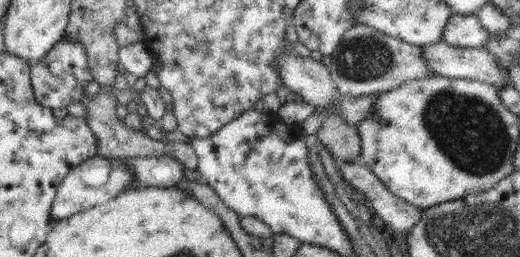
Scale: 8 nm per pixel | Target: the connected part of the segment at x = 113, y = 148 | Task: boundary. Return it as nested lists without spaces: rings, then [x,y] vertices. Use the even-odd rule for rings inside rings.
[[[114,86],[104,87],[104,90],[98,92],[95,97],[89,97],[86,94],[81,97],[82,105],[87,108],[85,122],[94,134],[98,155],[104,158],[118,159],[170,156],[176,161],[179,161],[185,168],[194,171],[197,169],[198,156],[188,141],[181,143],[174,143],[172,141],[170,144],[167,144],[160,140],[150,138],[145,131],[134,130],[126,126],[126,124],[116,116],[116,108],[119,103],[114,96],[109,94],[111,88],[114,88]]]

